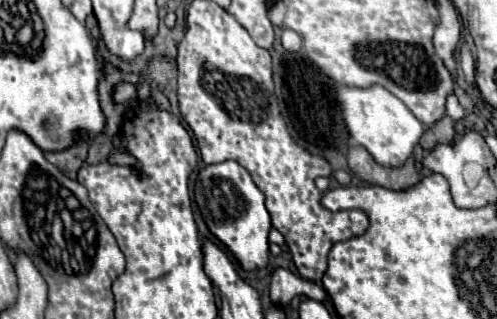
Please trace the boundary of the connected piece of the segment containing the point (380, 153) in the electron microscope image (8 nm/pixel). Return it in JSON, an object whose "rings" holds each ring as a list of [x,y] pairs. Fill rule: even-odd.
{"rings":[[[339,86],[337,88],[337,104],[341,106],[341,114],[343,114],[343,120],[345,120],[349,134],[355,138],[357,144],[365,146],[371,152],[371,156],[383,166],[405,164],[405,160],[411,156],[415,144],[419,142],[419,138],[423,134],[423,124],[411,114],[411,110],[397,96],[389,94],[389,90],[385,90],[383,86],[369,86],[365,90],[355,88],[355,86]]]}

